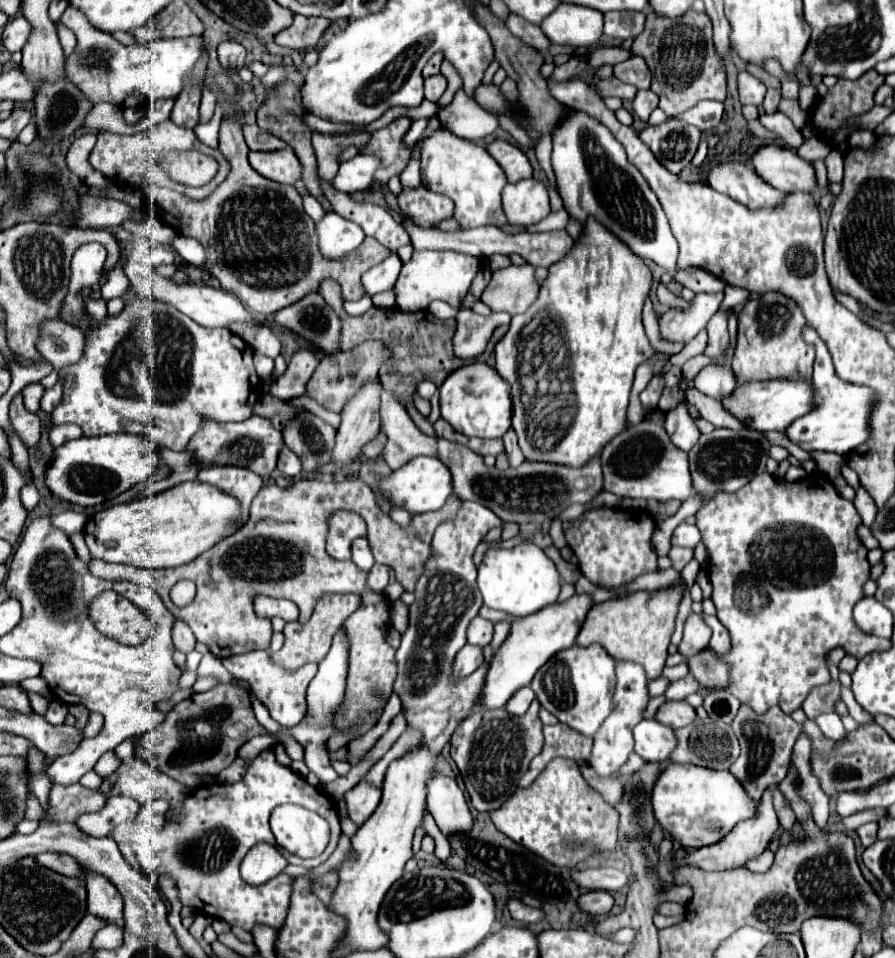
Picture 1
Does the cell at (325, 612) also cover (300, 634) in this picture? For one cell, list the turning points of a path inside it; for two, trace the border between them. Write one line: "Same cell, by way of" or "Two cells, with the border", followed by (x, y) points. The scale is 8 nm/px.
Same cell, by way of (310, 625)

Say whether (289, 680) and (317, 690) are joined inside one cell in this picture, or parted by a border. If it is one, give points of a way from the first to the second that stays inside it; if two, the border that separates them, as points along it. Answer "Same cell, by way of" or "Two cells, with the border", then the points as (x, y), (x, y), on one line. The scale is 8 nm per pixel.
Two cells, with the border (296, 725), (299, 725), (300, 721), (306, 716), (307, 688), (310, 681), (316, 676), (318, 665)

